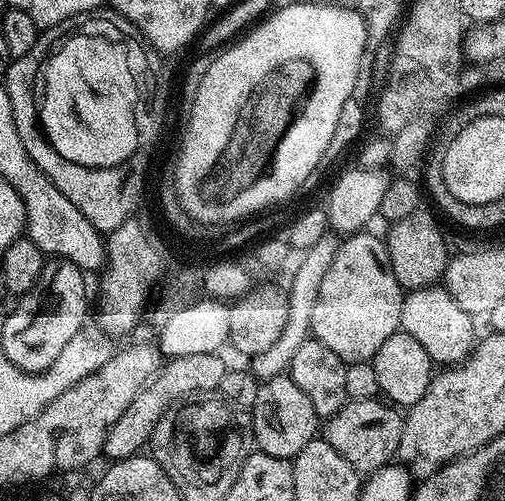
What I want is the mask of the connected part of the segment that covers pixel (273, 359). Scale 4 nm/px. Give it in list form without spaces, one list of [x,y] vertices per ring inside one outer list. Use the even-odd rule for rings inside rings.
[[[326,233],[317,244],[311,245],[311,249],[307,249],[300,256],[301,264],[294,269],[293,280],[290,281],[289,287],[287,286],[289,304],[283,333],[279,333],[278,339],[265,352],[252,356],[251,370],[257,380],[264,381],[286,374],[291,365],[291,357],[295,357],[299,345],[311,338],[311,313],[315,313],[315,301],[319,301],[319,285],[323,285],[323,277],[327,277],[327,269],[331,269],[331,261],[335,261],[338,246],[338,240],[332,234]]]

